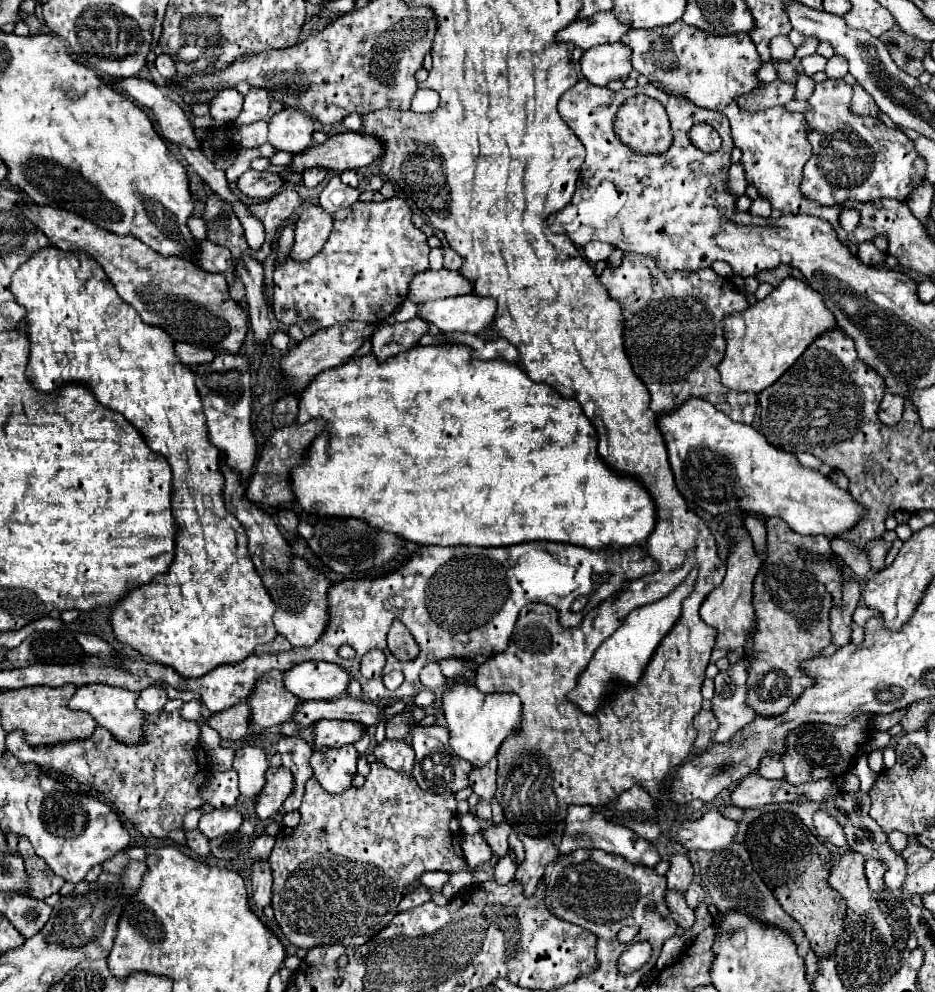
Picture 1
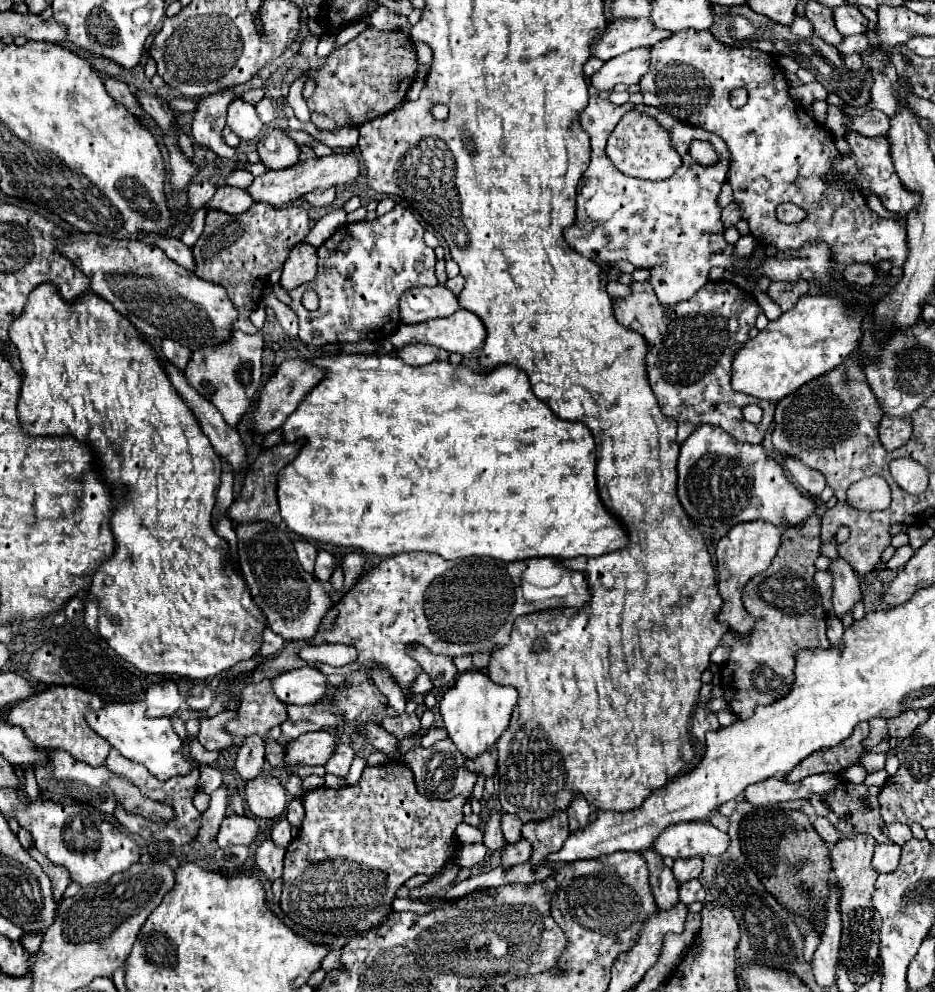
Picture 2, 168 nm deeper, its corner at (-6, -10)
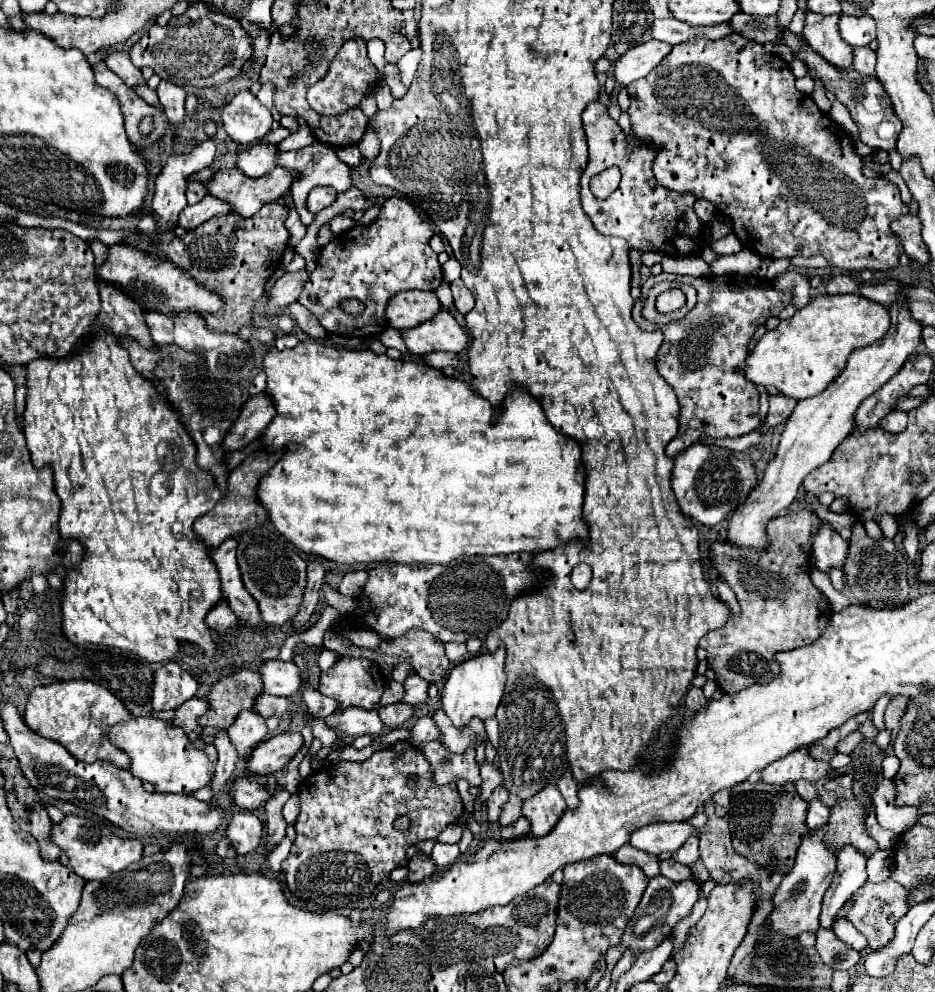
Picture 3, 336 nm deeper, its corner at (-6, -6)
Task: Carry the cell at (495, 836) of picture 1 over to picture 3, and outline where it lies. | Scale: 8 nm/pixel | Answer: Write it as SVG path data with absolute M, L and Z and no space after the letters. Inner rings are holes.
M510 794L508 802L504 804L502 816L500 816L500 826L510 826L510 824L514 824L520 816L522 816L522 800L518 800L518 796L512 796L512 794Z

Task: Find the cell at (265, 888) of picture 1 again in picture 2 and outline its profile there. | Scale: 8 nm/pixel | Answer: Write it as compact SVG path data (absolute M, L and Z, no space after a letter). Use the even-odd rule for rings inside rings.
M266 838L260 848L256 850L256 864L260 870L266 872L268 880L278 880L282 876L282 860L284 860L286 848L276 846L270 838Z

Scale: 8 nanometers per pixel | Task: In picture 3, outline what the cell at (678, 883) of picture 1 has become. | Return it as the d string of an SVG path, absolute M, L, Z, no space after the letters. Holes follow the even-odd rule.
M690 838L682 848L678 848L678 852L672 854L672 858L680 864L686 864L686 866L692 866L700 856L698 856L698 838Z

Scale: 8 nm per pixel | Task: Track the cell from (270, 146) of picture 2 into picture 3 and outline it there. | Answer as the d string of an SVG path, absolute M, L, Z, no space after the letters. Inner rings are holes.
M254 142L252 146L248 146L246 150L242 148L238 154L238 170L244 172L246 176L258 178L268 174L270 170L274 170L274 160L278 160L280 156L280 148L278 144L268 144L268 142Z

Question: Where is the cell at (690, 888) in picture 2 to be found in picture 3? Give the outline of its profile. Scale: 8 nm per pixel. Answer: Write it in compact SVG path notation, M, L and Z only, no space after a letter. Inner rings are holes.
M662 860L660 870L662 870L662 876L666 876L666 878L670 878L674 882L682 882L682 880L694 880L696 882L698 880L696 874L688 866L678 864L674 860Z

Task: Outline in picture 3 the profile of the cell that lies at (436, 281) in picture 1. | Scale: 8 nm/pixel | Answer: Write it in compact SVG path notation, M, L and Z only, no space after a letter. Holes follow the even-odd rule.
M400 292L394 296L386 308L388 324L396 330L414 328L426 322L430 316L436 316L442 310L442 304L434 292Z

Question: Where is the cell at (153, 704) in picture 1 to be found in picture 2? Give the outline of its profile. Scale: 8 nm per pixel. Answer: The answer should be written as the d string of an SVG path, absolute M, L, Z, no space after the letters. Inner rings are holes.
M164 680L158 684L150 684L146 690L146 716L160 718L172 716L182 706L182 696L178 684L174 680Z

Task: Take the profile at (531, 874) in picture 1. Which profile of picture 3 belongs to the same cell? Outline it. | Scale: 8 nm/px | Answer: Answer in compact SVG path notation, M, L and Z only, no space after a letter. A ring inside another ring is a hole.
M556 786L544 788L538 792L538 796L526 800L522 806L522 814L532 824L534 836L546 836L552 832L554 822L560 820L562 812L566 812L566 802Z

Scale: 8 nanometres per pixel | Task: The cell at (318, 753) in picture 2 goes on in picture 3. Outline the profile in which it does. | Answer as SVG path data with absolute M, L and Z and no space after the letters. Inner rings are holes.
M298 732L276 734L254 748L248 766L254 774L274 774L278 770L284 770L290 760L302 750L302 746L304 738Z

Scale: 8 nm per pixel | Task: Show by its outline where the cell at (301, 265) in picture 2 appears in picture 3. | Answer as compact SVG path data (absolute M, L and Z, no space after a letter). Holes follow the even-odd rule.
M308 270L284 272L268 292L268 314L276 314L278 308L286 308L288 304L296 302L304 284L308 280Z

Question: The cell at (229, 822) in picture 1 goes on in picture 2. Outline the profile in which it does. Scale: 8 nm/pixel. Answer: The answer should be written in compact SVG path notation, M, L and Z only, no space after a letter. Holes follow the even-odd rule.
M232 814L222 820L216 842L220 848L232 846L232 844L250 846L256 840L256 836L258 836L258 824L254 822L254 818Z

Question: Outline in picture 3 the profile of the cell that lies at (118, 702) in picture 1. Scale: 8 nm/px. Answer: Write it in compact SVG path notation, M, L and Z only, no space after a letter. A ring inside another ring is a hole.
M140 716L110 728L110 740L114 746L124 748L130 756L130 772L140 780L152 782L158 792L190 794L202 786L208 786L214 776L216 748L208 742L190 742L188 736L174 726L174 722L154 716Z

